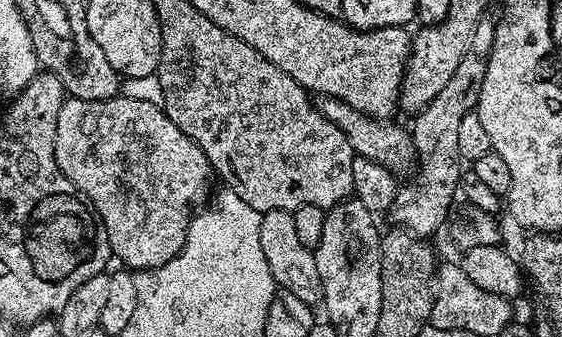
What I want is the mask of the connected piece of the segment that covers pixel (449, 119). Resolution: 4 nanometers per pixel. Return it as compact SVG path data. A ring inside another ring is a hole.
M487 16L475 24L475 33L471 35L471 44L467 44L467 52L459 68L455 68L451 80L446 86L412 119L415 166L417 175L413 182L400 187L396 200L393 201L391 217L394 223L400 224L410 234L430 236L445 222L449 209L453 206L453 197L458 197L463 177L463 160L459 156L459 124L463 116L474 113L479 100L479 92L483 88L483 76L487 76L487 60L491 60L491 44L495 44L496 21Z

